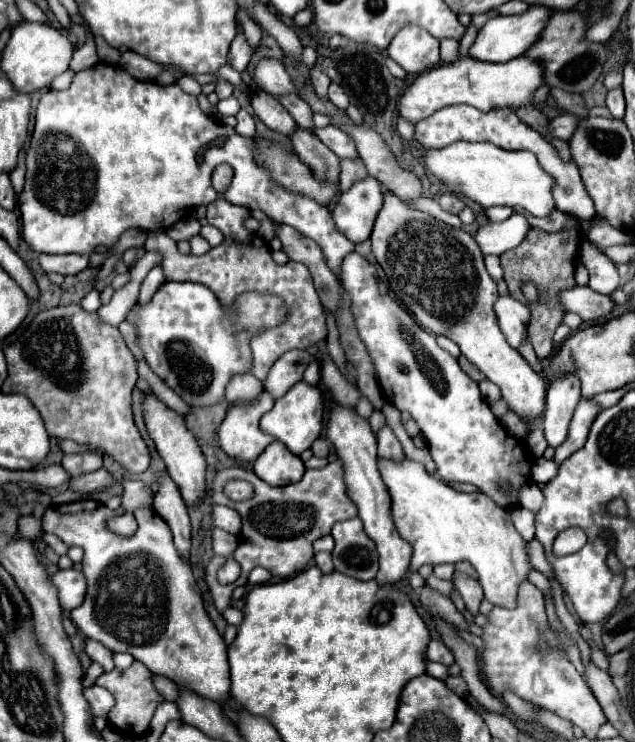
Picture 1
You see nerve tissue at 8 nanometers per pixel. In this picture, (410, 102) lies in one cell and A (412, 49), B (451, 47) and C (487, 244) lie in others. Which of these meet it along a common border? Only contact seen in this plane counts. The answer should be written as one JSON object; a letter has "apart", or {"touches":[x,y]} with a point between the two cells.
{"A":{"touches":[429,68]},"B":{"touches":[450,62]},"C":"apart"}

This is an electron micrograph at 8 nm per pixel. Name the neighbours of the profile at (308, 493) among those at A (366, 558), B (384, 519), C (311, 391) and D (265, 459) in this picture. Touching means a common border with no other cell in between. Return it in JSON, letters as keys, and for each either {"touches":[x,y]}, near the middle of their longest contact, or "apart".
{"A":{"touches":[342,520]},"B":{"touches":[346,488]},"C":"apart","D":{"touches":[276,485]}}

